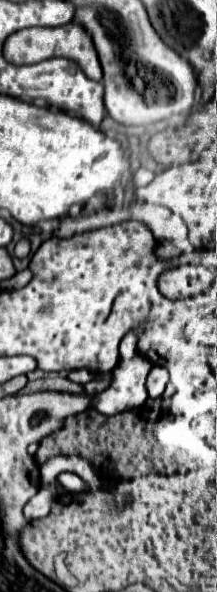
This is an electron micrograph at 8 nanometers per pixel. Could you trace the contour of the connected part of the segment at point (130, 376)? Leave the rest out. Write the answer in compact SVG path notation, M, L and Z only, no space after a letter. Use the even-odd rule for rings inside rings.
M136 355L130 361L120 361L112 371L114 377L110 387L94 397L94 407L100 413L112 416L144 405L148 399L146 377L150 369L152 363L148 363L142 355Z

